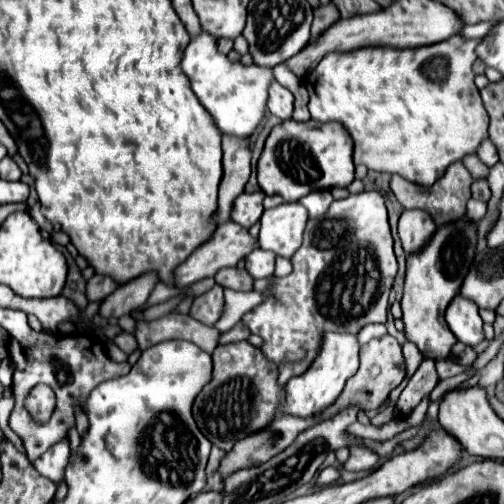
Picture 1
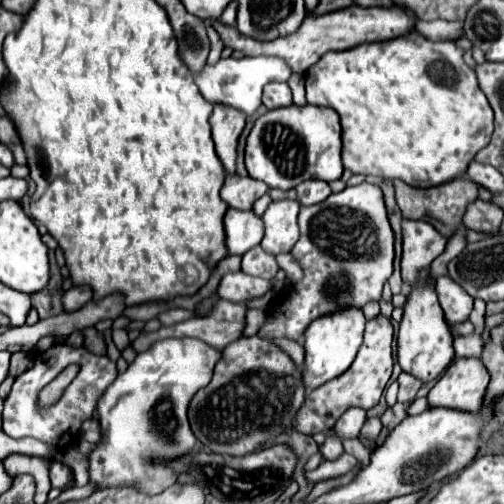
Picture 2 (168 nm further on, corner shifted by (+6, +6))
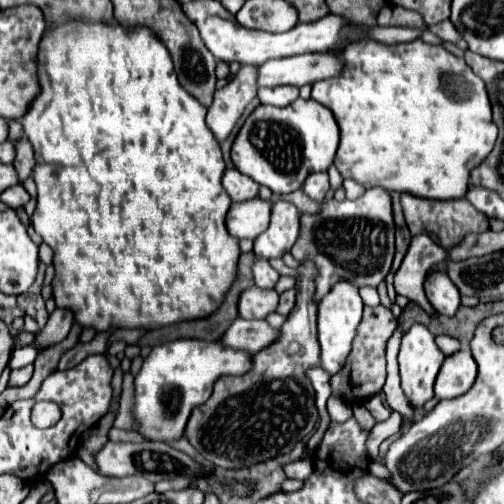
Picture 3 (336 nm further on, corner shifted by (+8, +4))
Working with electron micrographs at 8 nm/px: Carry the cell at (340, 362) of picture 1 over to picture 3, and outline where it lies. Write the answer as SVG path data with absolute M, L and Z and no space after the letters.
M348 282L334 284L332 290L328 292L328 296L324 296L324 300L318 304L320 368L324 368L328 374L336 374L336 372L340 372L340 368L344 368L346 358L352 350L352 342L356 338L360 320L362 320L362 308L364 308L364 304L358 294L358 288Z

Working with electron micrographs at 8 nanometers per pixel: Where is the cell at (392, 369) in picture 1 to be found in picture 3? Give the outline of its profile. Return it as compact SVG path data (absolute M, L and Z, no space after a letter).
M364 306L364 318L360 322L358 336L354 340L354 348L348 356L348 362L338 374L330 378L332 394L340 394L344 400L352 398L352 402L362 402L376 396L382 390L384 380L386 380L386 358L384 358L386 342L396 330L396 326L398 326L398 320L394 320L390 308Z

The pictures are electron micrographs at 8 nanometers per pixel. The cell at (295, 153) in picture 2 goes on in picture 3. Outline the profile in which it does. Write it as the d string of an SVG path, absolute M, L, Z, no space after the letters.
M298 98L296 102L292 102L290 106L278 108L278 106L264 106L260 104L244 122L242 130L238 132L234 146L232 146L232 162L234 166L250 176L254 182L268 186L274 194L290 194L294 190L300 190L304 180L312 174L312 172L328 172L328 168L334 162L334 154L338 148L338 124L334 120L334 114L314 102L314 100L302 100Z

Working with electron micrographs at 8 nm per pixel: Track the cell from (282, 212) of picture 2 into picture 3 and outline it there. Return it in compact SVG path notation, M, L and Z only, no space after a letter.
M278 200L272 204L270 226L254 240L254 254L264 256L266 260L282 258L290 252L300 232L300 212L294 204Z

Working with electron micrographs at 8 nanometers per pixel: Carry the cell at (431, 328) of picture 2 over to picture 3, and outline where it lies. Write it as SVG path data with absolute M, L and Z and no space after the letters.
M414 324L402 338L400 344L400 354L398 354L398 364L400 364L400 378L402 378L402 390L406 392L410 404L414 408L422 406L426 400L434 396L434 380L438 376L438 370L444 362L444 352L434 342L434 334L424 326L424 324Z

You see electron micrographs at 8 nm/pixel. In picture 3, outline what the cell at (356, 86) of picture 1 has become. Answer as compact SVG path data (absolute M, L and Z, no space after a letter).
M362 40L362 42L348 44L344 48L344 52L340 54L340 60L342 60L340 76L314 82L312 84L312 100L316 100L316 102L324 104L326 108L330 108L336 116L338 126L340 126L340 146L338 146L338 152L336 152L334 166L338 168L342 178L352 178L352 180L360 182L364 188L380 186L380 188L390 190L390 192L392 190L408 192L408 194L420 196L420 198L448 200L448 198L466 196L470 170L474 166L478 166L488 156L488 152L494 148L494 140L498 136L498 128L492 122L492 108L490 108L490 100L488 100L484 82L472 72L472 68L462 58L456 58L454 54L450 54L446 48L426 44L424 40L414 40L414 42L406 42L406 44L380 44L376 40Z

